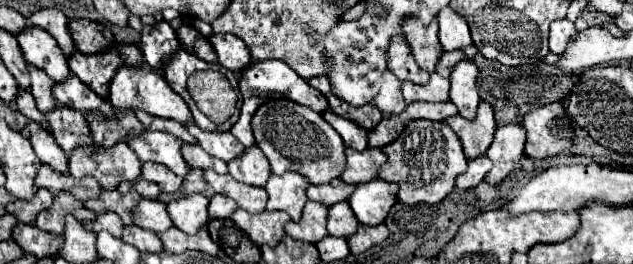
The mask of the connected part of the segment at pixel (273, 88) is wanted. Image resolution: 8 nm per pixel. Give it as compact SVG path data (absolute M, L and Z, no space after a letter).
M275 60L275 62L251 62L251 66L247 66L243 72L241 72L241 78L239 78L239 90L243 94L243 106L241 106L241 114L239 114L239 120L237 124L231 128L231 134L243 144L243 146L255 146L255 138L253 138L253 130L249 126L253 114L257 112L257 108L261 106L261 102L267 102L269 98L287 98L291 102L297 102L297 104L303 104L307 108L313 108L313 112L319 112L323 114L325 110L329 110L329 102L327 98L311 88L301 76L297 76L289 66L285 66L283 62Z

